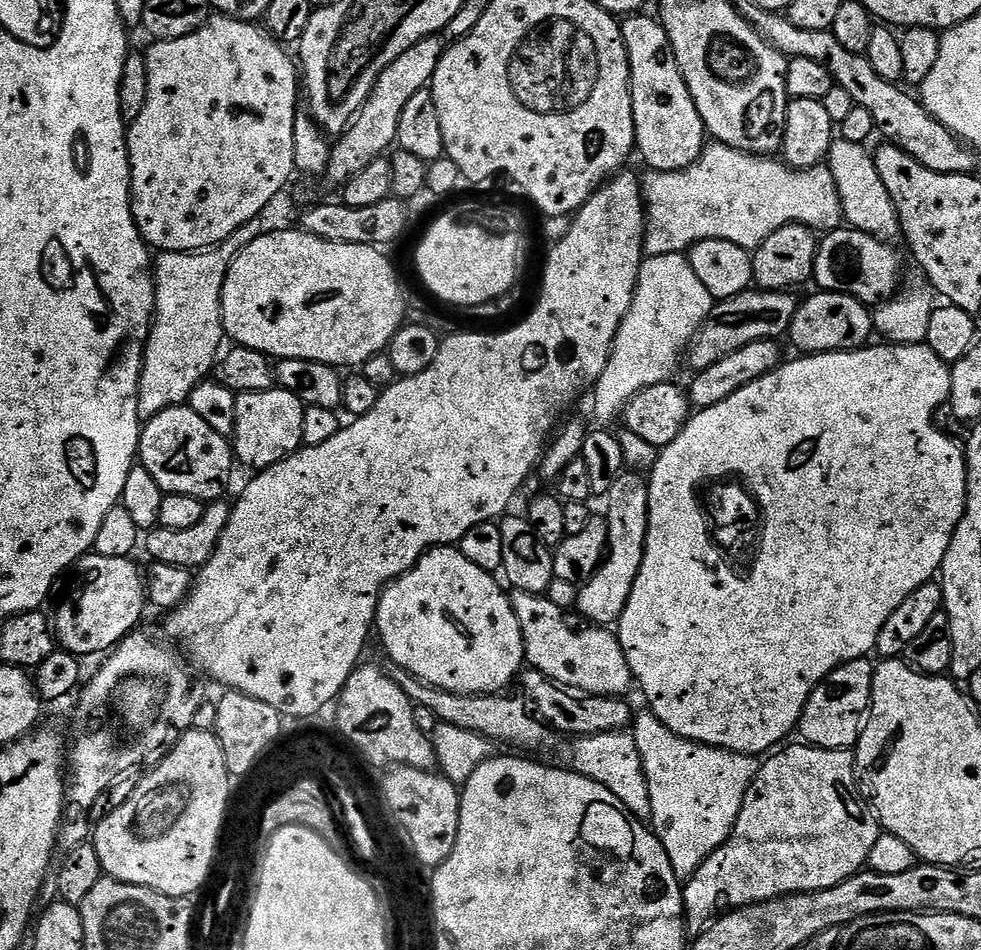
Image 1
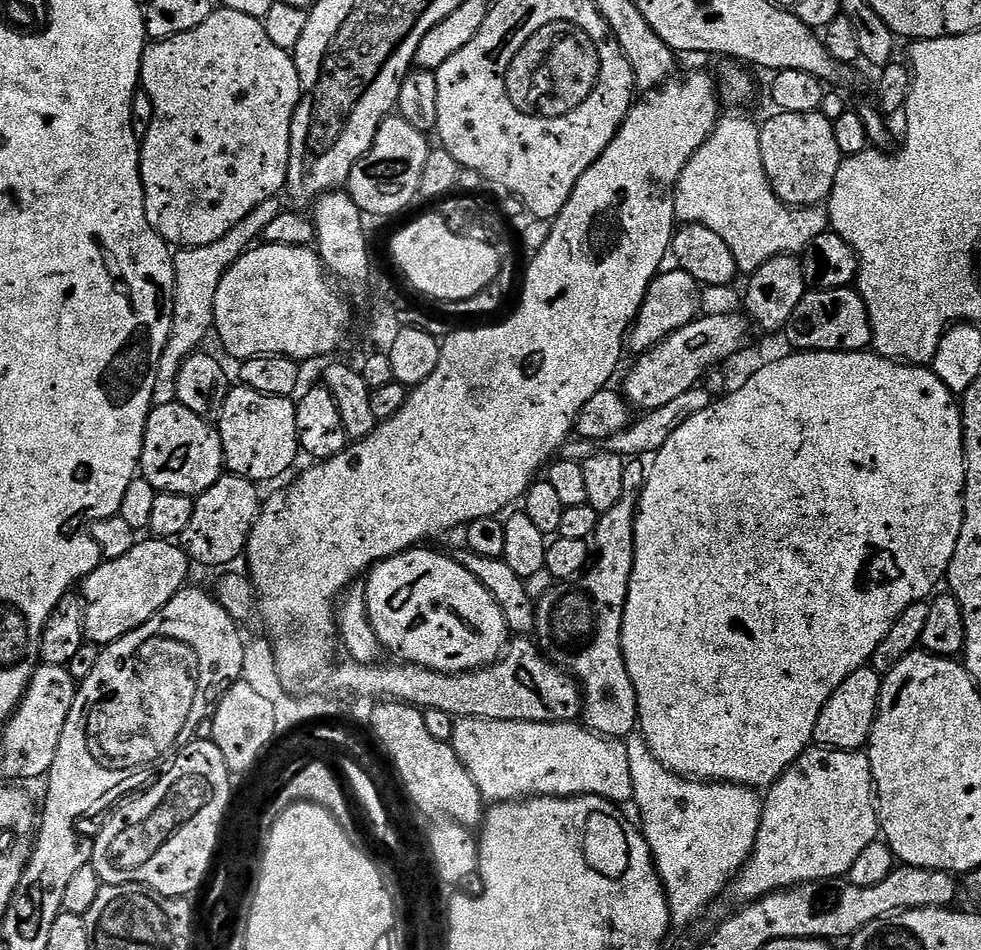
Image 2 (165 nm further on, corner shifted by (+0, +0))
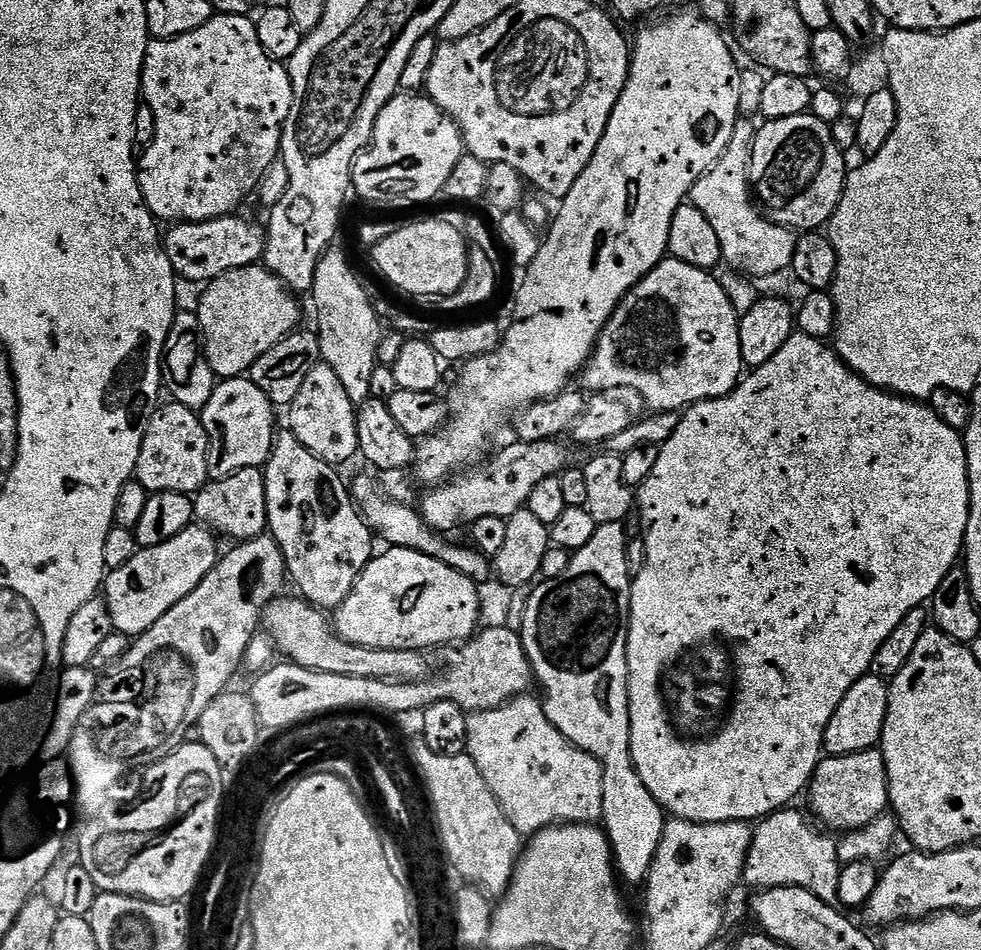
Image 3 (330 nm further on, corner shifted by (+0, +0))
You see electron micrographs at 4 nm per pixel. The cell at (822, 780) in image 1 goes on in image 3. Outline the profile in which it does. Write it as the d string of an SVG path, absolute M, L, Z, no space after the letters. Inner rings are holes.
M869 750L849 756L828 756L821 759L816 766L816 772L812 775L811 792L813 812L811 815L825 829L843 834L865 828L879 816L885 815L889 807L884 755L878 750Z

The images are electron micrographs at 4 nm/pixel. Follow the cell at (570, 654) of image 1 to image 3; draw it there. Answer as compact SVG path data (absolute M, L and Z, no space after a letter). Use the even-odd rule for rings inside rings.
M360 476L356 481L351 481L350 491L353 501L360 513L364 517L368 527L372 529L377 537L385 540L385 545L393 548L409 548L418 550L422 554L432 556L435 560L440 560L446 566L458 570L464 576L469 576L471 580L477 582L485 581L490 576L490 560L481 554L474 546L463 548L460 544L451 544L451 539L445 538L441 533L432 531L432 528L420 516L415 507L407 508L404 504L399 504L396 500L391 500L382 489L376 485L377 477Z

